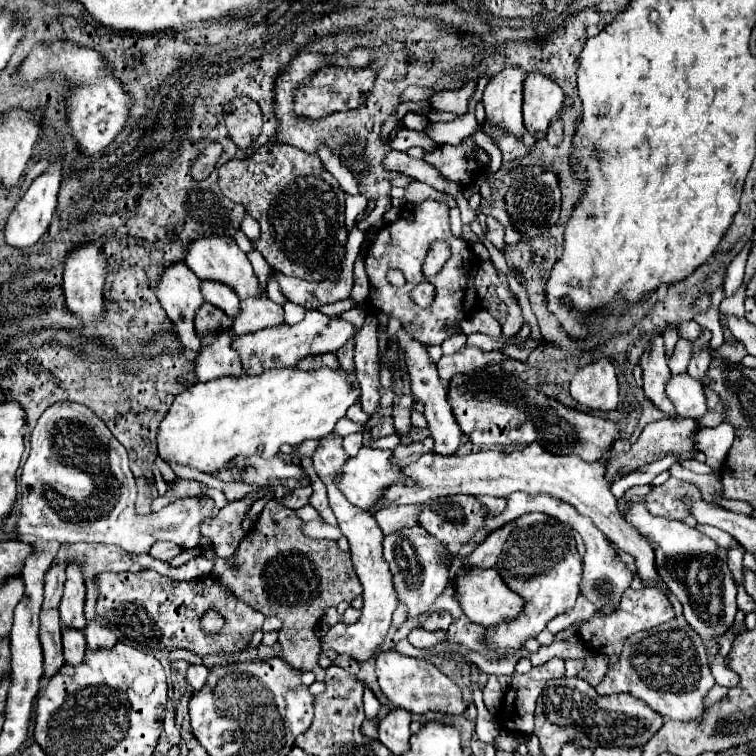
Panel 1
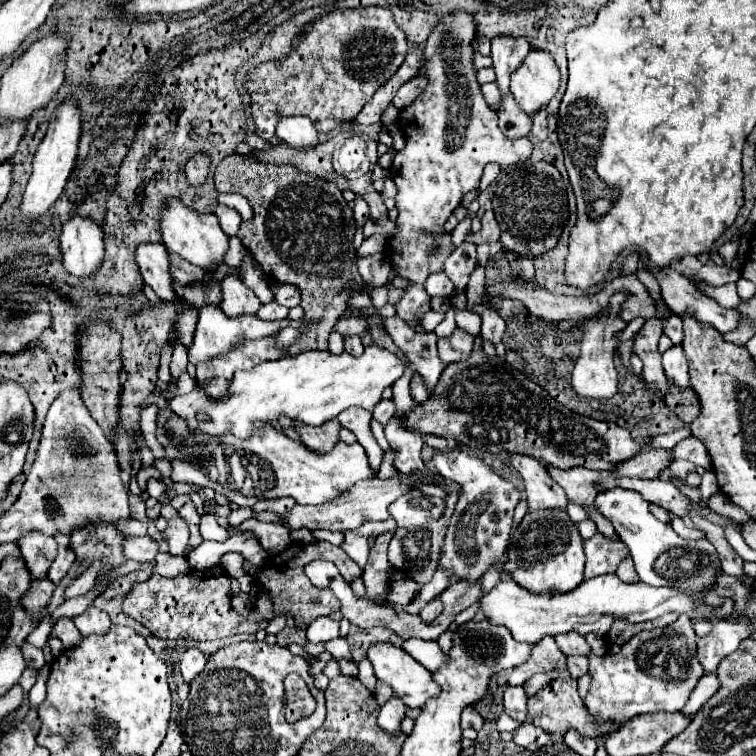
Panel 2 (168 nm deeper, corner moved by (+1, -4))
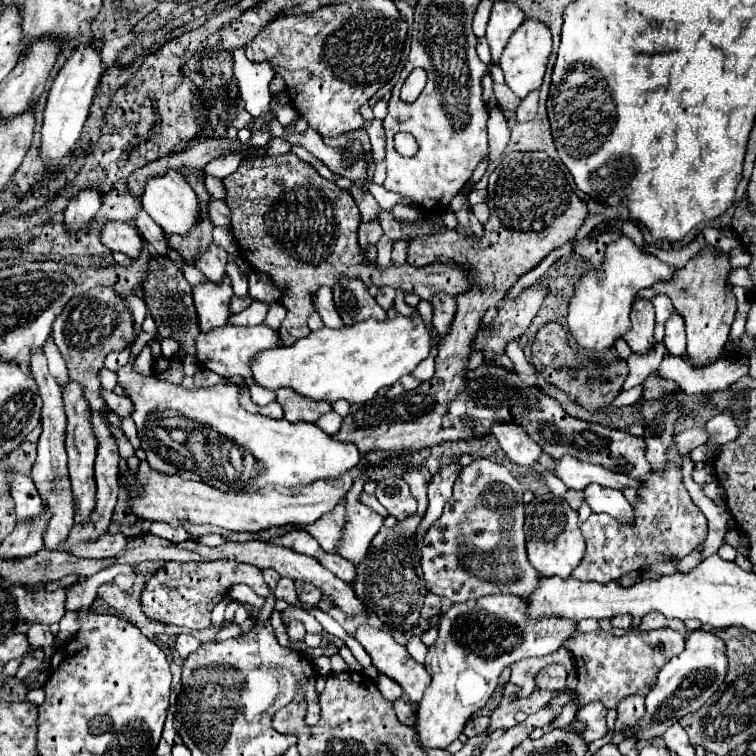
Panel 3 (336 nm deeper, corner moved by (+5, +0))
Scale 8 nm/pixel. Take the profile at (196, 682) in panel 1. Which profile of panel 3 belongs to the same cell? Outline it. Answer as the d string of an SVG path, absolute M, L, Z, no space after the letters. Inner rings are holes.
M178 634L178 638L176 638L176 650L182 658L188 658L192 652L196 652L198 646L200 646L200 642L190 634Z

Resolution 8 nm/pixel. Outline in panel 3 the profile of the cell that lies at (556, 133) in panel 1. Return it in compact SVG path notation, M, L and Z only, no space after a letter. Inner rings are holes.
M528 94L526 100L522 100L520 108L516 110L518 122L530 122L536 116L538 110L538 94Z

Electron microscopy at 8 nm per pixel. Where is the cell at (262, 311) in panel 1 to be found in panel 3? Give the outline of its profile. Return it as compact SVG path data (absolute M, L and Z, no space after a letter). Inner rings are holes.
M212 244L208 252L196 258L196 268L202 270L204 276L216 284L220 284L226 278L226 264L228 264L228 254L216 244Z

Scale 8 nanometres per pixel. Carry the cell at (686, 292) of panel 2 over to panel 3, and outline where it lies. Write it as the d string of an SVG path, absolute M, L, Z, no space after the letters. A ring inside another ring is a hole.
M622 236L612 242L606 250L606 260L602 270L588 270L574 288L574 298L568 306L568 328L584 350L608 350L614 346L618 338L622 338L630 330L630 308L634 296L642 288L650 288L660 280L672 278L672 268L660 262L652 254L644 254L632 240Z

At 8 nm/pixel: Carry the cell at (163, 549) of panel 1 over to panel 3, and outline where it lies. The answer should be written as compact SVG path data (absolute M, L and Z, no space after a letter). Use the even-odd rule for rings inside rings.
M122 532L120 534L104 534L102 538L98 538L98 542L76 544L70 550L70 554L82 556L82 558L114 558L126 548L126 542L128 542L128 538Z

